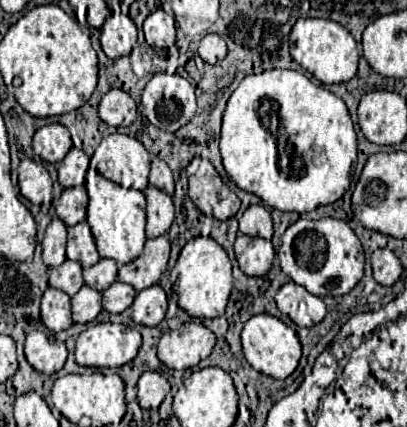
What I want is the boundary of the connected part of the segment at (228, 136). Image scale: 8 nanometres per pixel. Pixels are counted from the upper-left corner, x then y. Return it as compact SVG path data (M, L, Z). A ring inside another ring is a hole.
M294 69L248 75L228 99L220 153L228 177L280 211L306 213L338 201L350 187L356 131L348 107Z

